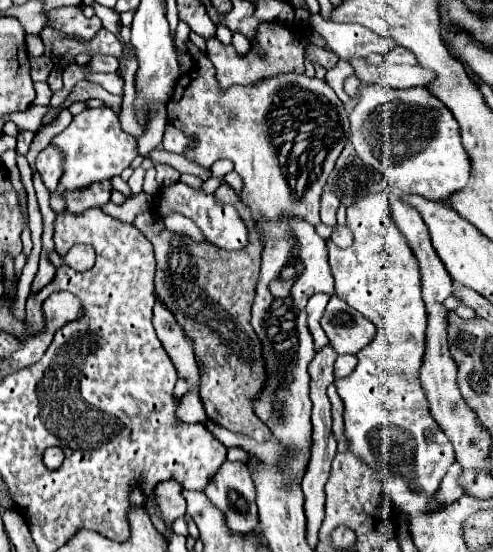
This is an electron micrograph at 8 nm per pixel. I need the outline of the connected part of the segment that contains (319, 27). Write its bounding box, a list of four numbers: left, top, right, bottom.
[310,16,396,60]

